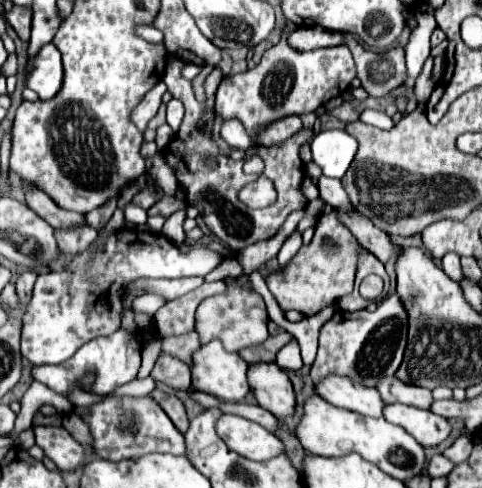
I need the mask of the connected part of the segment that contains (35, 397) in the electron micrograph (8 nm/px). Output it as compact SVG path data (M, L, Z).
M33 381L31 387L27 389L27 393L25 393L23 399L21 399L21 413L17 415L15 427L13 427L13 431L11 431L9 435L5 435L5 437L17 439L17 435L19 435L21 431L29 429L35 411L37 411L41 405L45 405L45 403L47 403L47 405L53 405L61 415L67 415L67 413L73 409L73 405L71 405L63 395L51 391L47 385L43 385L43 383L39 383L39 381Z

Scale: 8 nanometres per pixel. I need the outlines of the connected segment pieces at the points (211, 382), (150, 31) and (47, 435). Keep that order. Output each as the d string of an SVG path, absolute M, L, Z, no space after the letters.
M213 339L201 345L191 357L191 385L207 395L215 395L223 401L241 401L249 393L247 385L247 363L237 355L223 349L221 341Z
M137 25L135 27L137 35L141 35L141 39L151 41L151 43L163 43L163 37L159 35L159 31L155 27L145 27L145 25Z
M33 427L37 445L45 455L65 471L71 471L85 463L85 449L69 435L65 427Z

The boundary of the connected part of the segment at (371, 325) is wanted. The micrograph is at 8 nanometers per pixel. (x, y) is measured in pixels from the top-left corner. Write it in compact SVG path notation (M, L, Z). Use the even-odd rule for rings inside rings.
M397 295L383 299L375 311L337 311L333 319L321 329L319 335L319 351L315 363L311 367L313 383L329 373L349 375L353 381L375 387L381 377L381 361L383 361L383 377L395 375L403 361L403 351L407 345L407 313Z

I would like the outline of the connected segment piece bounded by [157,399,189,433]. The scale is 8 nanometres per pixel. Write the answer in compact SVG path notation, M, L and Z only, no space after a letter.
M157 399L161 403L161 407L165 409L165 413L171 417L173 425L185 433L189 429L189 419L187 419L187 413L185 413L185 405L179 401L179 399Z

